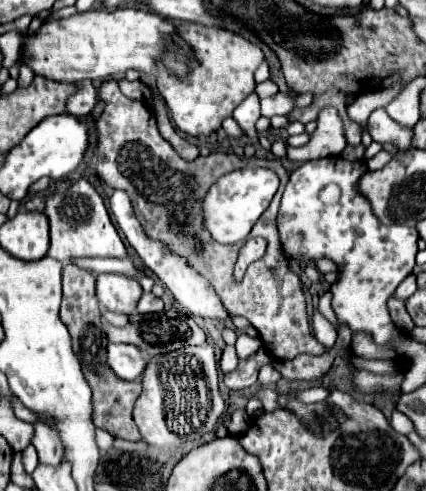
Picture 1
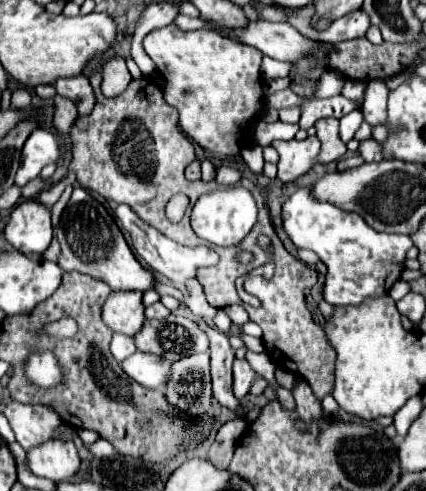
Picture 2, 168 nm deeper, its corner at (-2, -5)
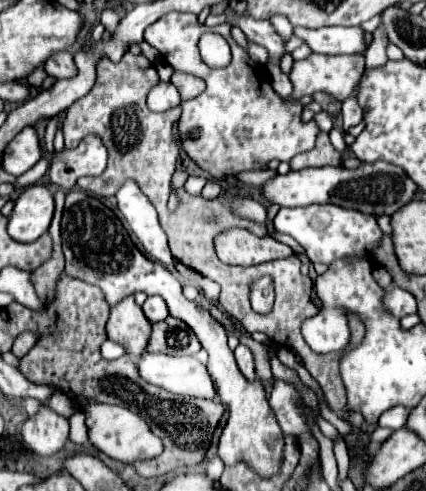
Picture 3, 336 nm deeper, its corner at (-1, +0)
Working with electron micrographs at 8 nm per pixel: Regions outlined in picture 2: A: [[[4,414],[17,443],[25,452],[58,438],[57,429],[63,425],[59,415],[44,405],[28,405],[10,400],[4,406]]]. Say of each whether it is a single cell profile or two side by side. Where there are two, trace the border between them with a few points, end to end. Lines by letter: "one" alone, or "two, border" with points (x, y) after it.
A: one

